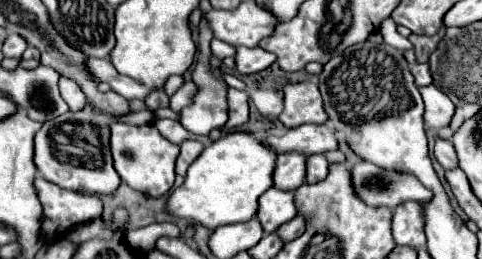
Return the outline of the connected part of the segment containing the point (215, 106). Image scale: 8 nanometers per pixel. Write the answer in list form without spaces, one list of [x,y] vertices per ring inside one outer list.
[[[202,16],[199,24],[199,38],[198,38],[198,52],[199,61],[197,61],[197,67],[193,71],[193,81],[197,83],[199,91],[197,95],[193,97],[193,103],[189,107],[185,107],[181,111],[181,125],[193,133],[193,135],[209,135],[215,127],[223,127],[227,123],[227,101],[225,101],[225,93],[227,93],[227,85],[223,79],[215,77],[211,67],[209,67],[209,55],[211,55],[210,43],[213,39],[213,33],[209,29],[209,25],[204,16]]]

